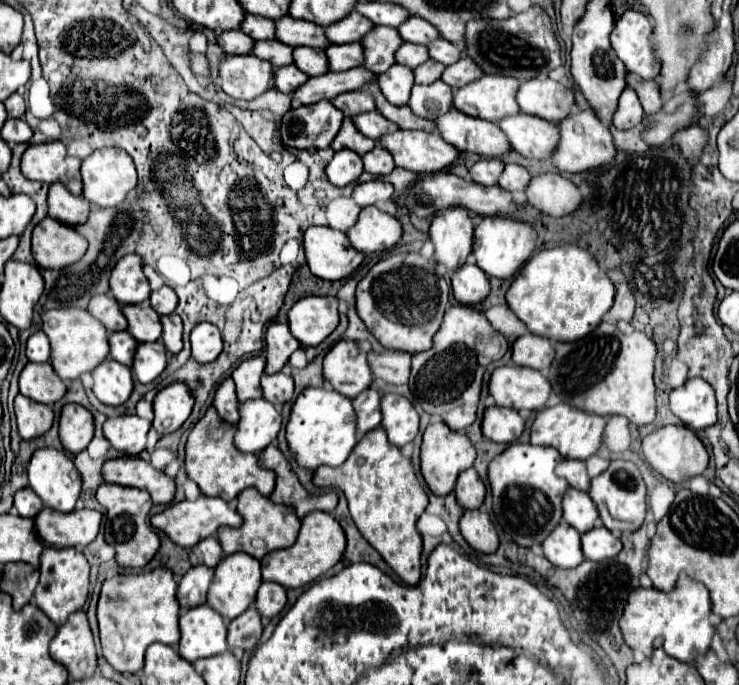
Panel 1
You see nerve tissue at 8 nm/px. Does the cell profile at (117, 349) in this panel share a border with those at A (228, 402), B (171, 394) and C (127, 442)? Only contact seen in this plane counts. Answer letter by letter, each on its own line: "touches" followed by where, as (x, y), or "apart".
A: apart
B: apart
C: apart

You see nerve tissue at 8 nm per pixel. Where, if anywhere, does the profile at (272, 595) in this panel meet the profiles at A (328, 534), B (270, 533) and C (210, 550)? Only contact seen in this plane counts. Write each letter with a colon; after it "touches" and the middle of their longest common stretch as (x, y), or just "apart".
A: touches (276, 582)
B: apart
C: apart

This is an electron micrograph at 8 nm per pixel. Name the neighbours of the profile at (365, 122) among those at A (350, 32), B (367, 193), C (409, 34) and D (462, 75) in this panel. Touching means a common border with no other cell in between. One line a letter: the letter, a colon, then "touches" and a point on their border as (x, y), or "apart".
A: apart
B: apart
C: apart
D: apart

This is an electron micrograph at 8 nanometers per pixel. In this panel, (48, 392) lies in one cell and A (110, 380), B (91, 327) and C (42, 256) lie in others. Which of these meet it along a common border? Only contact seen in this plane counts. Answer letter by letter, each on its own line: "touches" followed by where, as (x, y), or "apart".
A: apart
B: touches (57, 373)
C: apart

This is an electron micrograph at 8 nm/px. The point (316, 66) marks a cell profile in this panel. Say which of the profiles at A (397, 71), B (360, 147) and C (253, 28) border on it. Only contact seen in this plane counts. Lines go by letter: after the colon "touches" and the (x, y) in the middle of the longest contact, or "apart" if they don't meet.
A: apart
B: apart
C: apart

